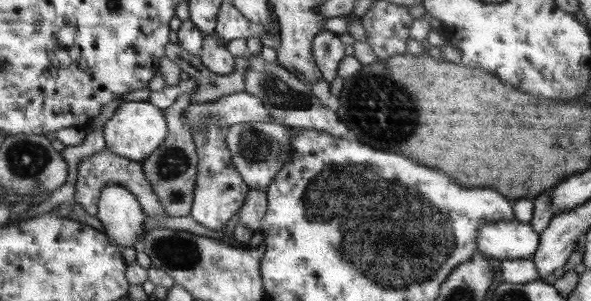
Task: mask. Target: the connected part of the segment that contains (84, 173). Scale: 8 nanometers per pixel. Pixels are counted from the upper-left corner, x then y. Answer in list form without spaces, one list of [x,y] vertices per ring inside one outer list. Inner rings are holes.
[[[107,148],[81,159],[79,170],[77,170],[75,202],[79,203],[89,215],[95,217],[98,213],[98,201],[100,200],[102,189],[108,185],[120,185],[125,186],[132,194],[135,194],[135,197],[142,204],[147,217],[169,216],[169,213],[163,211],[165,207],[161,207],[159,197],[155,195],[155,191],[153,191],[151,184],[147,181],[142,164],[142,162],[131,161],[121,157]]]

